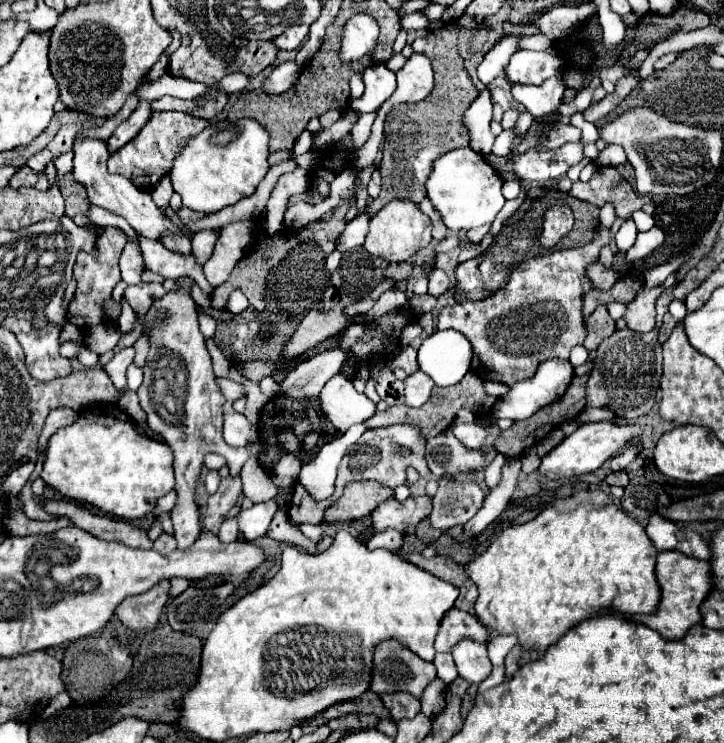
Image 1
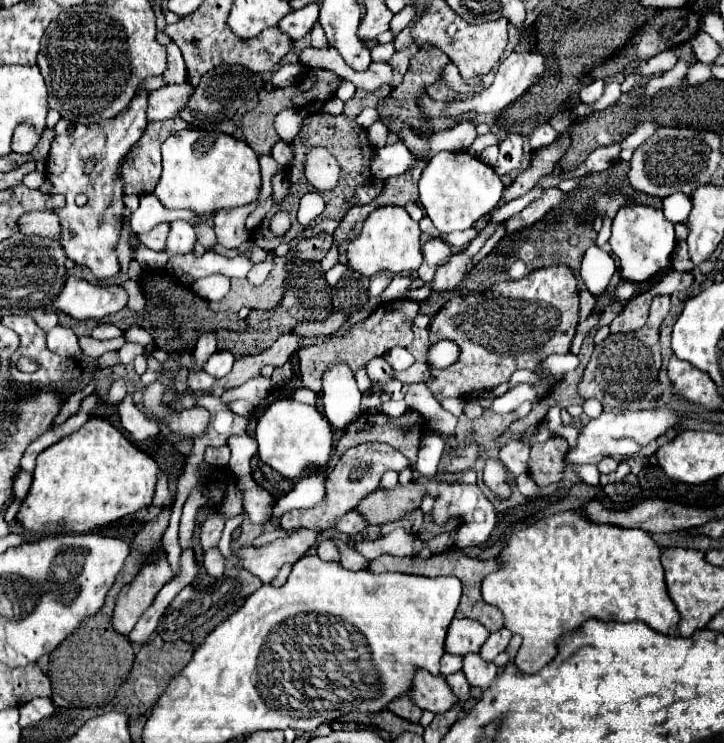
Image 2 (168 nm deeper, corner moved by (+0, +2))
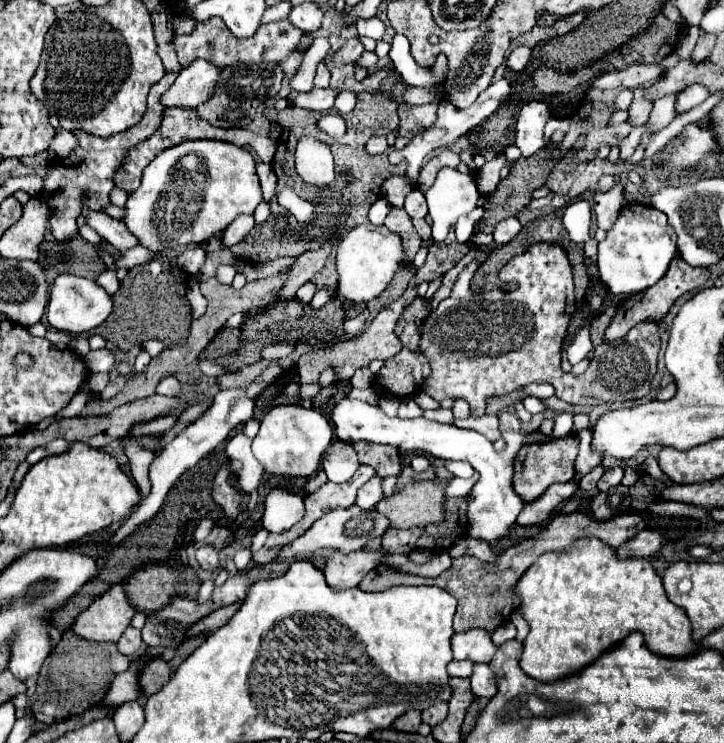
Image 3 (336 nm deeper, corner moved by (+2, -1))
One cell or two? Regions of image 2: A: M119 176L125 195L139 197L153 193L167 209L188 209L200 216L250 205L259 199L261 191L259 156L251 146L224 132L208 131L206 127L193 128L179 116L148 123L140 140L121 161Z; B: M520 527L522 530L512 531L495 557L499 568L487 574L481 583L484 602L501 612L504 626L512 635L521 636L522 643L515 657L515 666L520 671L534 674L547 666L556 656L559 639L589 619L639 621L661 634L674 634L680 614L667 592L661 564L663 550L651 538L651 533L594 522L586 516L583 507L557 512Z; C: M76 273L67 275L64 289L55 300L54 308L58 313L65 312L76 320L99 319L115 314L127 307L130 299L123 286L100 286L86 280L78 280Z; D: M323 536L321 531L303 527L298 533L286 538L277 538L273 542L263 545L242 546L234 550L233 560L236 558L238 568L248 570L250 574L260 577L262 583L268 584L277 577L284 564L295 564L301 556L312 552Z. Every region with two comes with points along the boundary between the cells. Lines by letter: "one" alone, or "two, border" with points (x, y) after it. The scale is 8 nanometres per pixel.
A: two, border (189, 127), (177, 130), (161, 144), (162, 169), (153, 192)
B: one
C: one
D: one

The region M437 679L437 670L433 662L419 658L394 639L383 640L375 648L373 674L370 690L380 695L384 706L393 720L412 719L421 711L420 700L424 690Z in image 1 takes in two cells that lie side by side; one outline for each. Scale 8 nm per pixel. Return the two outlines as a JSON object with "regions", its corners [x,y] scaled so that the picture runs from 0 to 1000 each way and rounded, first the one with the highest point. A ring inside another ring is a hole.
{"regions":[[[[544,860],[529,861],[518,872],[515,907],[511,929],[522,935],[543,931],[561,931],[581,942],[586,929],[604,914],[604,902],[598,891],[579,886]]],[[[561,931],[536,933],[525,935],[525,939],[548,973],[552,969],[569,968],[581,957],[580,942]]]]}

